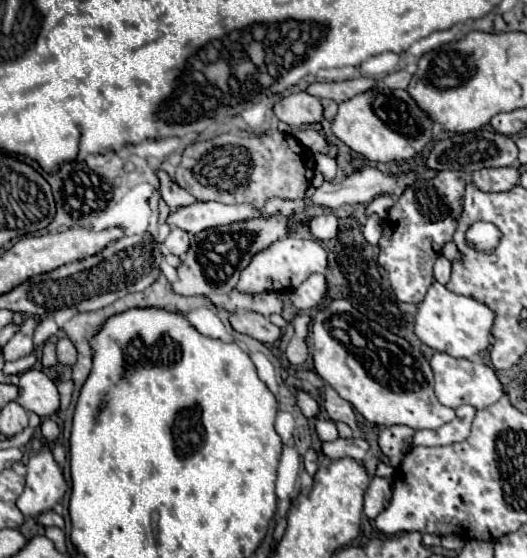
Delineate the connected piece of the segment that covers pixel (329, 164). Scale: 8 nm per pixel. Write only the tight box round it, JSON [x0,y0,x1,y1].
[314,154,336,182]

